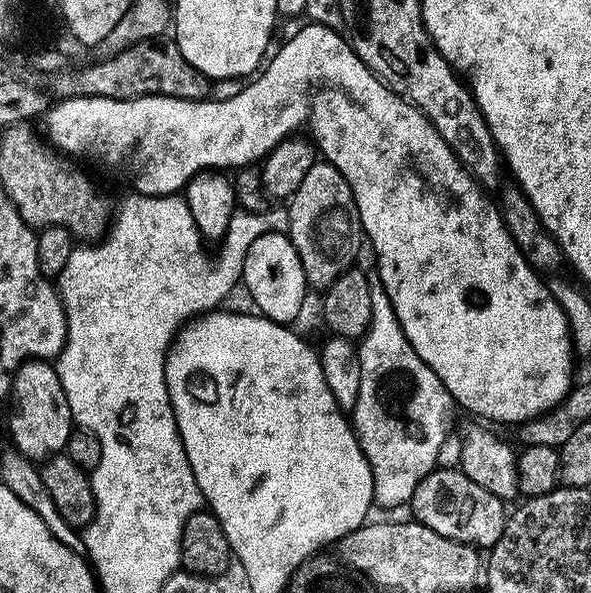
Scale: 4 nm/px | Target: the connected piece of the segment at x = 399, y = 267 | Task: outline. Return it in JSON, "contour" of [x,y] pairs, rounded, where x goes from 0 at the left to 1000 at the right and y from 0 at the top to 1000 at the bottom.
{"contour":[[[519,42],[506,49],[472,84],[465,98],[450,105],[448,115],[430,133],[420,135],[411,152],[387,167],[359,170],[338,167],[321,170],[305,164],[274,164],[272,160],[252,160],[250,164],[227,164],[227,167],[184,167],[183,164],[108,164],[95,169],[81,182],[69,199],[73,218],[80,223],[78,236],[102,260],[115,266],[142,265],[147,272],[169,272],[181,285],[203,292],[208,298],[222,304],[222,312],[230,327],[245,332],[288,332],[315,320],[316,312],[335,295],[352,288],[404,288],[416,280],[430,280],[443,273],[445,266],[467,251],[484,233],[504,226],[506,218],[521,204],[526,209],[525,236],[535,253],[550,263],[552,277],[570,282],[580,300],[591,309],[594,327],[601,337],[601,347],[607,358],[607,374],[614,378],[614,396],[619,411],[635,418],[635,447],[641,452],[640,479],[648,482],[648,494],[658,501],[658,511],[665,511],[665,524],[672,531],[672,545],[679,545],[679,558],[685,558],[685,572],[699,585],[699,592],[716,610],[729,621],[746,639],[765,678],[797,696],[805,696],[819,712],[853,710],[866,720],[876,718],[887,710],[897,710],[902,703],[912,703],[932,690],[946,676],[953,675],[970,654],[966,642],[966,595],[970,597],[970,577],[959,551],[959,533],[942,511],[931,486],[922,479],[910,459],[885,435],[885,425],[871,413],[858,379],[851,374],[851,363],[843,344],[829,339],[826,327],[819,324],[809,305],[797,297],[797,290],[787,283],[766,261],[766,255],[746,234],[746,228],[731,211],[729,202],[717,191],[709,189],[692,170],[684,170],[675,159],[641,135],[628,115],[601,91],[592,67],[580,62],[567,49],[553,42]]]}

